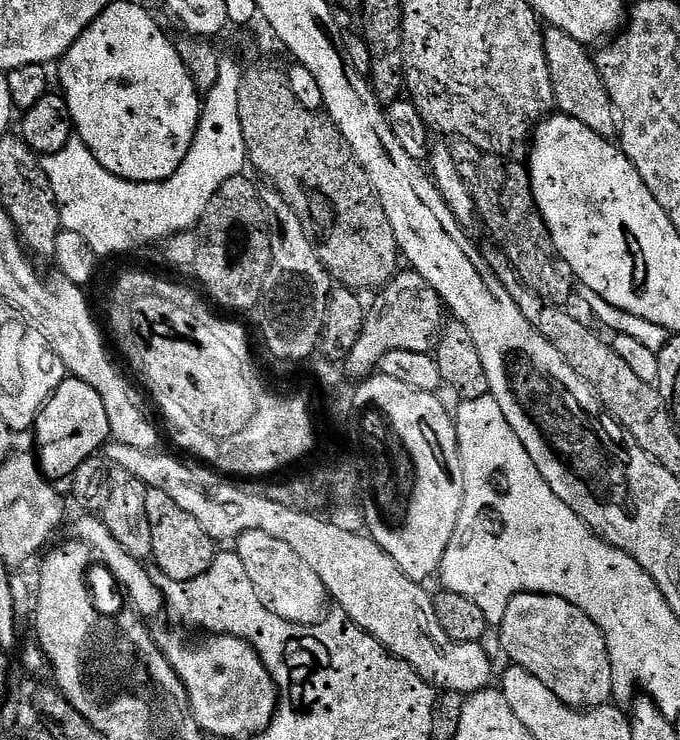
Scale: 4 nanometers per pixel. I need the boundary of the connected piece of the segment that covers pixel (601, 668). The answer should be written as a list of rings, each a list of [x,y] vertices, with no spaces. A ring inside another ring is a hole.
[[[518,593],[509,601],[504,616],[498,621],[500,644],[509,656],[511,663],[518,668],[525,668],[547,692],[557,696],[563,704],[572,708],[587,710],[599,708],[609,703],[612,695],[611,668],[606,656],[606,644],[598,625],[582,609],[576,608],[562,597],[545,596],[542,593]]]

